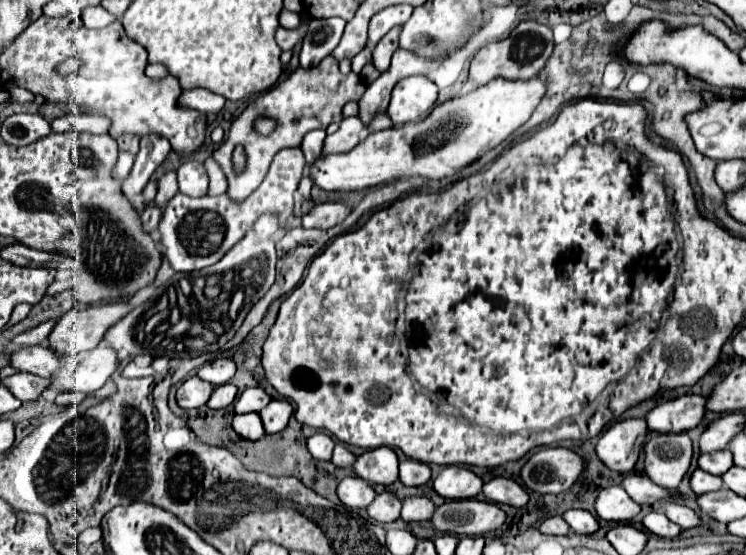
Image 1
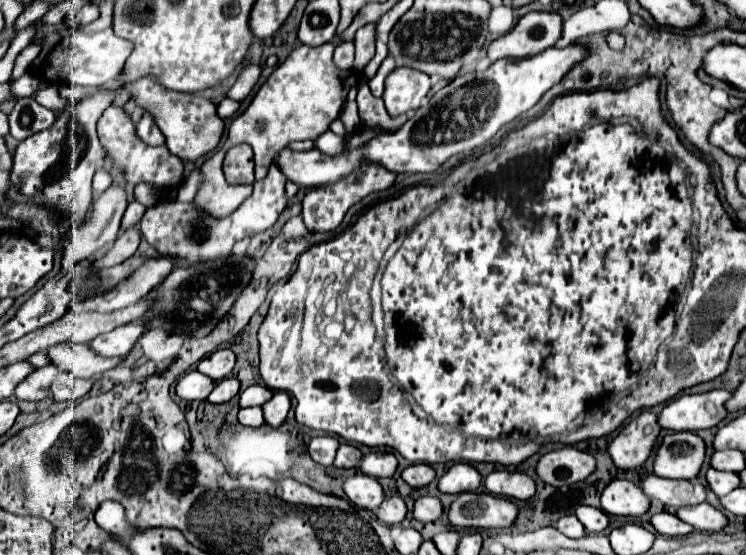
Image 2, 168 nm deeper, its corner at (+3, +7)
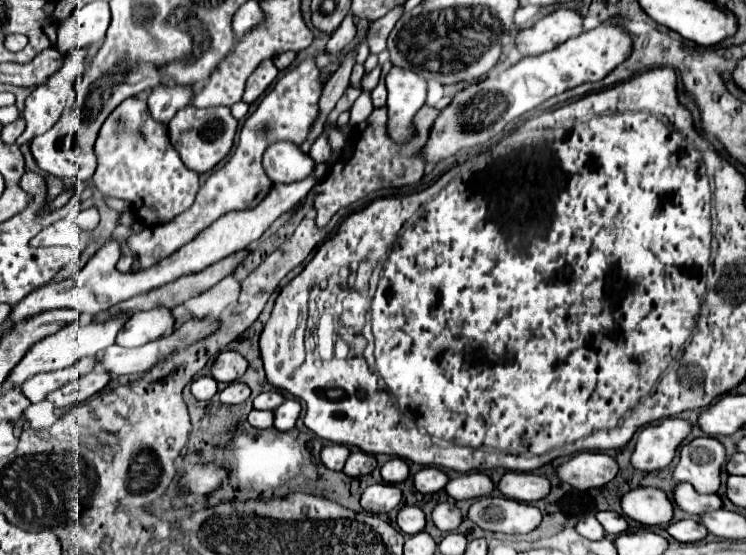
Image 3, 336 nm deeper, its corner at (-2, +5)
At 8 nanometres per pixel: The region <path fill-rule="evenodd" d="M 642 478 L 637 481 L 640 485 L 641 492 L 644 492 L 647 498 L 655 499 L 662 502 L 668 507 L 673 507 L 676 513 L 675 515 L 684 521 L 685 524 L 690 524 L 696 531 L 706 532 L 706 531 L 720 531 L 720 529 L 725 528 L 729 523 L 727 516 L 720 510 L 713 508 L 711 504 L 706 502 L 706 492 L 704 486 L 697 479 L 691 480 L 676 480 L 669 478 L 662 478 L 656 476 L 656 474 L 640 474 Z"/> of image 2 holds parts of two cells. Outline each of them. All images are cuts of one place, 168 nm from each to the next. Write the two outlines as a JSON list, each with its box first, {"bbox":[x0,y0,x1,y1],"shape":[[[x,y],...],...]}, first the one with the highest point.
[{"bbox":[637,473,706,510],"shape":[[[654,473],[640,475],[642,478],[637,478],[637,481],[641,492],[644,492],[649,499],[673,507],[673,510],[684,505],[696,505],[706,501],[705,488],[697,479],[676,480],[662,478]]]},{"bbox":[675,501,729,531],"shape":[[[706,501],[696,505],[684,505],[675,509],[675,511],[675,515],[684,521],[685,524],[690,524],[695,531],[720,531],[729,523],[724,513],[713,508]]]}]

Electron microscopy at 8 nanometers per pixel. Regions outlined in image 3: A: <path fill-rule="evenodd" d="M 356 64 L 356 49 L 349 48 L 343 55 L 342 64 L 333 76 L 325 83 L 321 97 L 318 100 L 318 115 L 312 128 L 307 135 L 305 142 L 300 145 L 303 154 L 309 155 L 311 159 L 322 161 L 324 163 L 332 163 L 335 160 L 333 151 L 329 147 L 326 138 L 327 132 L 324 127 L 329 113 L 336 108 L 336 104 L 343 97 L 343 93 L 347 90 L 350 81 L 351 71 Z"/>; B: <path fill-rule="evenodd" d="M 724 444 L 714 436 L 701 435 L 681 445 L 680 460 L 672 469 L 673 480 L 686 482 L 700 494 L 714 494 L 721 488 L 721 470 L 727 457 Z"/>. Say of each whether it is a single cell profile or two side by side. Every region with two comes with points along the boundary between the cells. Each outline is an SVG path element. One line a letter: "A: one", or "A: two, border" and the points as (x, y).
A: two, border (325, 132), (322, 132), (314, 140), (308, 154)
B: one

